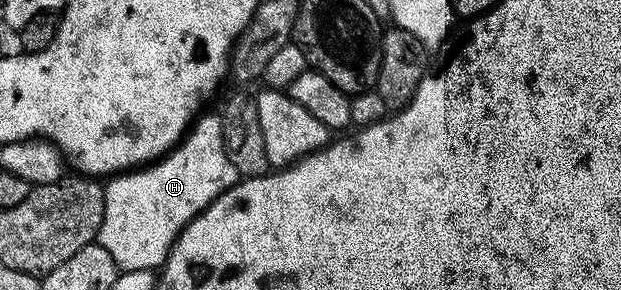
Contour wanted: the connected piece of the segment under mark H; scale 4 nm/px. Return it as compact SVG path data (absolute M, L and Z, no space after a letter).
M218 113L205 117L202 115L165 158L135 171L124 171L106 181L103 220L96 237L98 245L107 249L120 271L159 268L164 265L165 258L183 227L225 190L236 185L240 176L225 149L223 118Z

